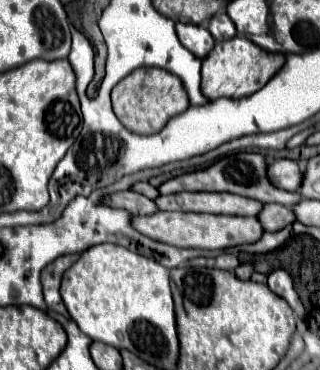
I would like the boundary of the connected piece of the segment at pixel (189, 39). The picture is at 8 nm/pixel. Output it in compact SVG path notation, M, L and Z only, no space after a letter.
M176 23L176 33L180 43L192 51L198 59L204 59L210 49L214 47L214 39L210 35L208 29L200 27L200 25L190 25L190 23Z

